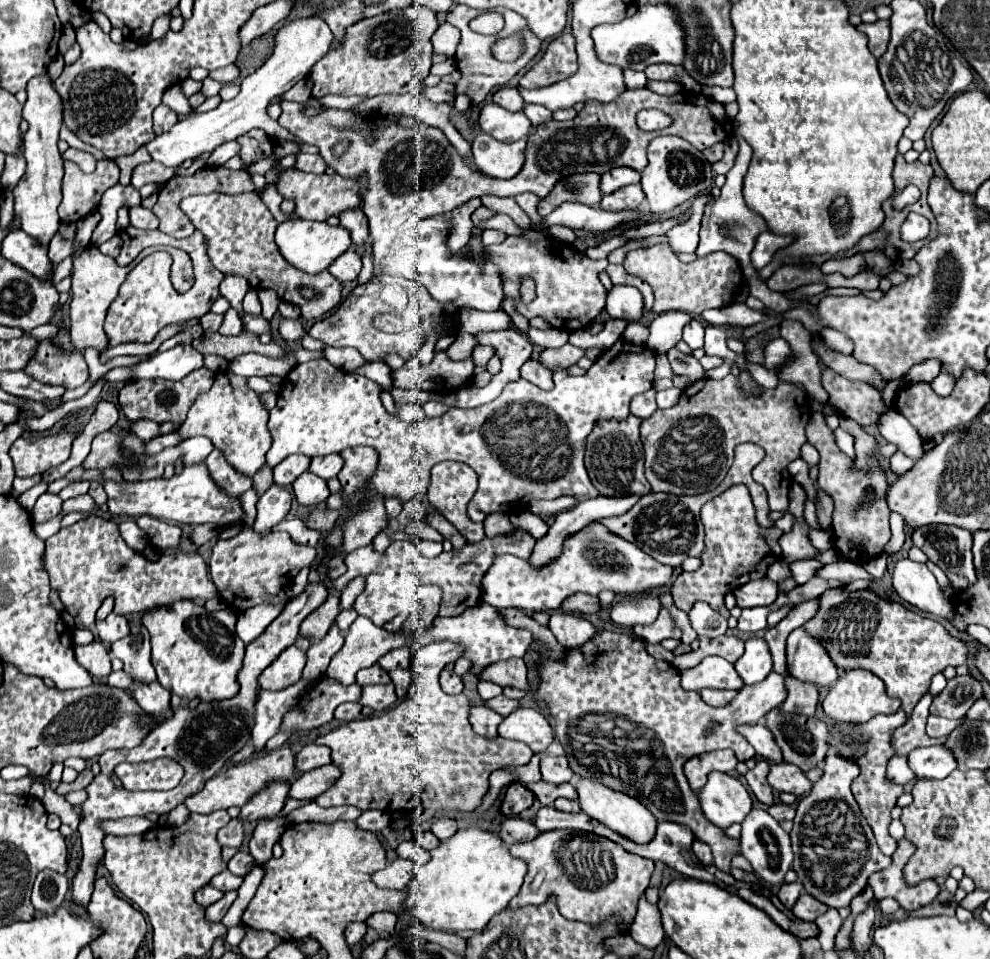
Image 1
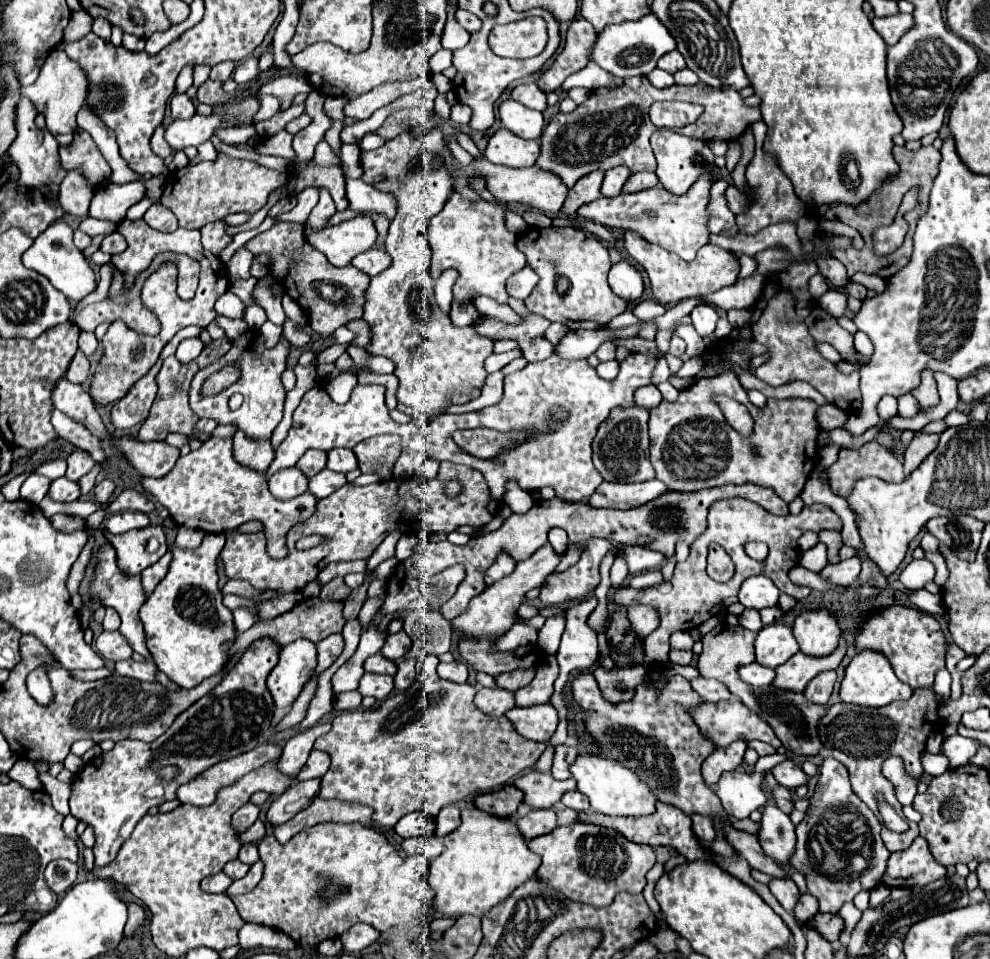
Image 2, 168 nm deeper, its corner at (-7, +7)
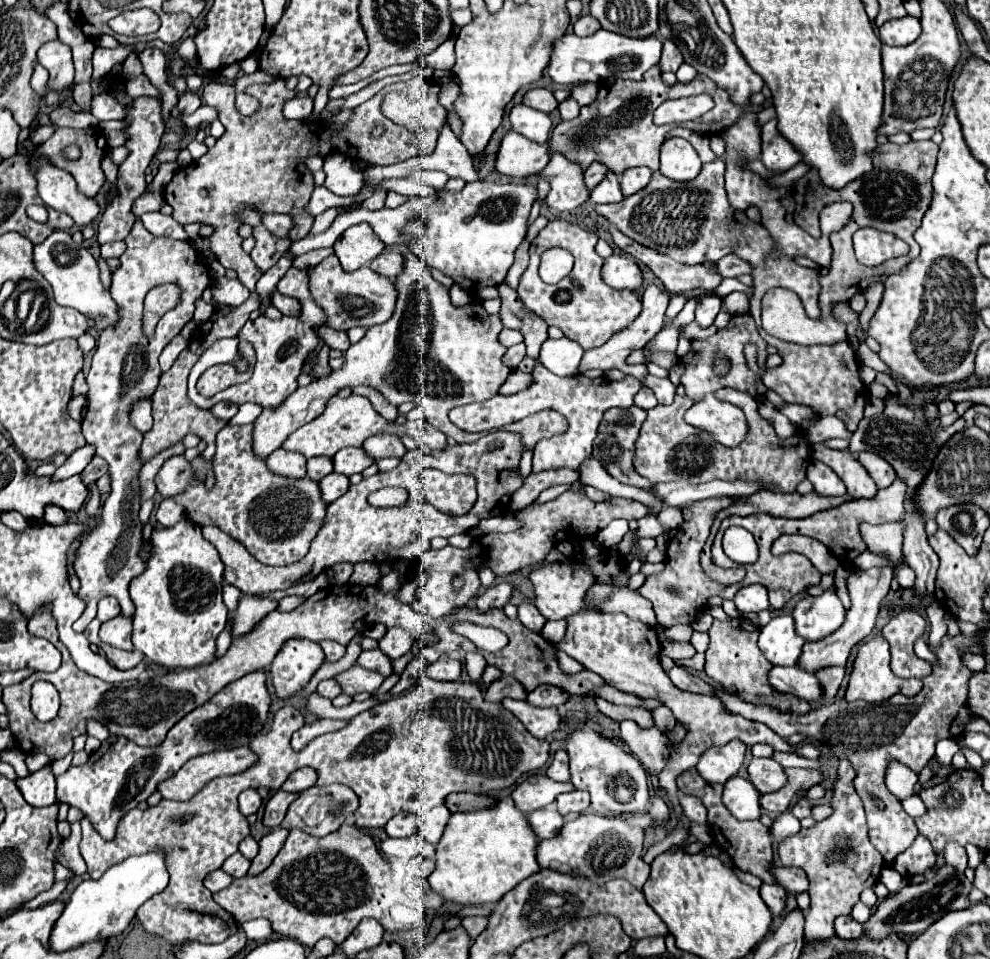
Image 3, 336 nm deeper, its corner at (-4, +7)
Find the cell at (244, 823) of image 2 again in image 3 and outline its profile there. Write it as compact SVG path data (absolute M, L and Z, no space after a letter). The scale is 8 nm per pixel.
M244 790L238 798L238 804L240 804L240 812L242 816L250 816L250 814L256 814L260 804L262 804L262 798L258 796L256 790Z

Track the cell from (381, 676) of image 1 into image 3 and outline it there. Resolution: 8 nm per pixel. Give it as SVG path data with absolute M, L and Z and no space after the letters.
M378 648L376 650L364 650L358 656L358 666L366 668L366 670L372 670L372 672L378 672L384 678L392 674L392 662L390 662L390 658L386 658Z

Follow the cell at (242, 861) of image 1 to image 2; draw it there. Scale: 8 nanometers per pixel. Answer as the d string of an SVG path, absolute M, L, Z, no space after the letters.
M243 844L243 848L239 850L239 860L245 864L255 864L259 860L259 852L257 852L257 844Z

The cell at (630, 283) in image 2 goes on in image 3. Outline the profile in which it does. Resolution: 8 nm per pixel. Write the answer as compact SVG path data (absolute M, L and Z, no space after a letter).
M612 254L604 260L602 280L614 290L638 290L642 286L642 272L632 258Z

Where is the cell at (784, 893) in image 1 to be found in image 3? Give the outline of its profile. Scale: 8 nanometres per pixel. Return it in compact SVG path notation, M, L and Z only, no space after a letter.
M762 884L760 894L764 902L768 902L768 908L772 910L774 916L780 916L786 910L786 900L788 900L788 890L778 886L778 884Z

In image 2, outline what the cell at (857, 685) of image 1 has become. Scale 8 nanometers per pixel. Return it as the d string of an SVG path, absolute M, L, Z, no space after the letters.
M859 650L855 654L855 658L851 660L851 664L847 666L847 672L845 672L845 680L841 684L839 698L843 702L849 702L849 704L879 708L879 706L887 706L887 704L891 704L895 700L907 700L911 694L913 694L911 686L907 686L905 682L901 682L895 676L889 660L881 652L875 652L875 650Z

